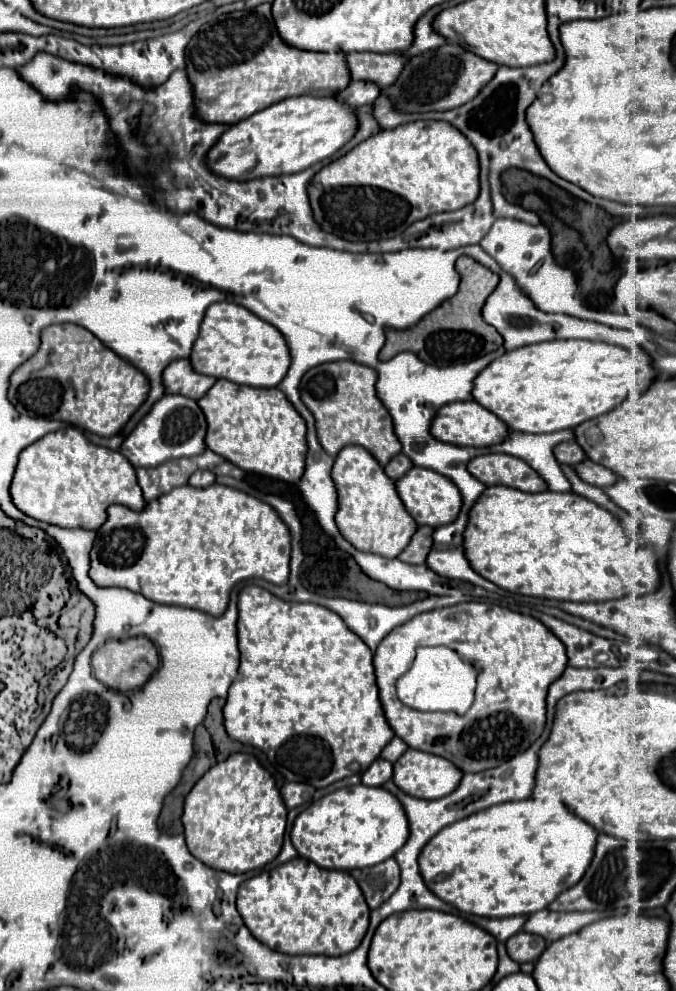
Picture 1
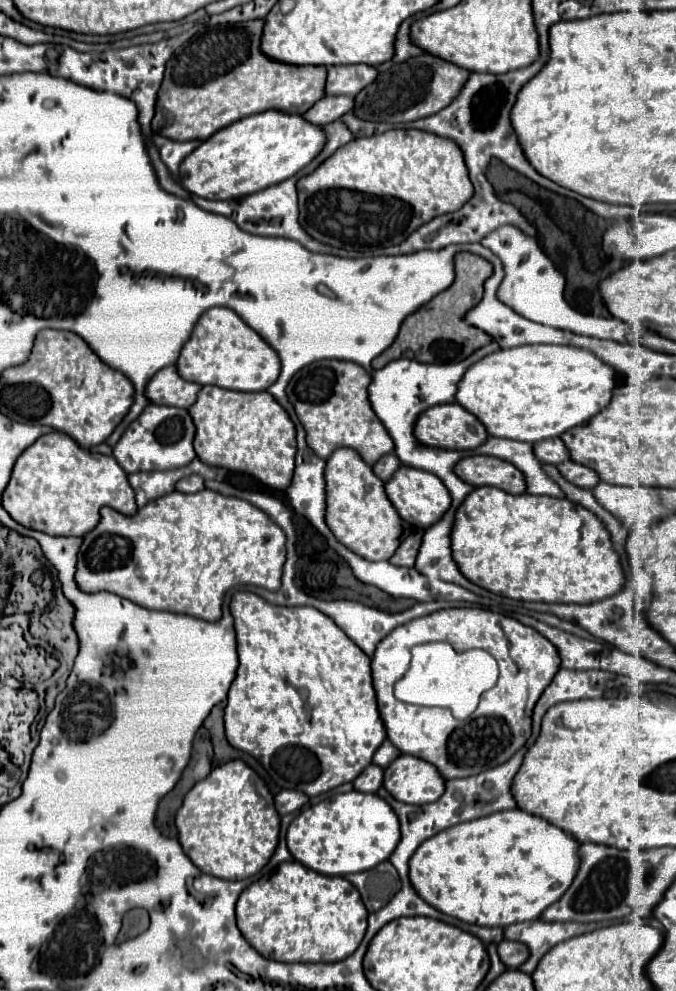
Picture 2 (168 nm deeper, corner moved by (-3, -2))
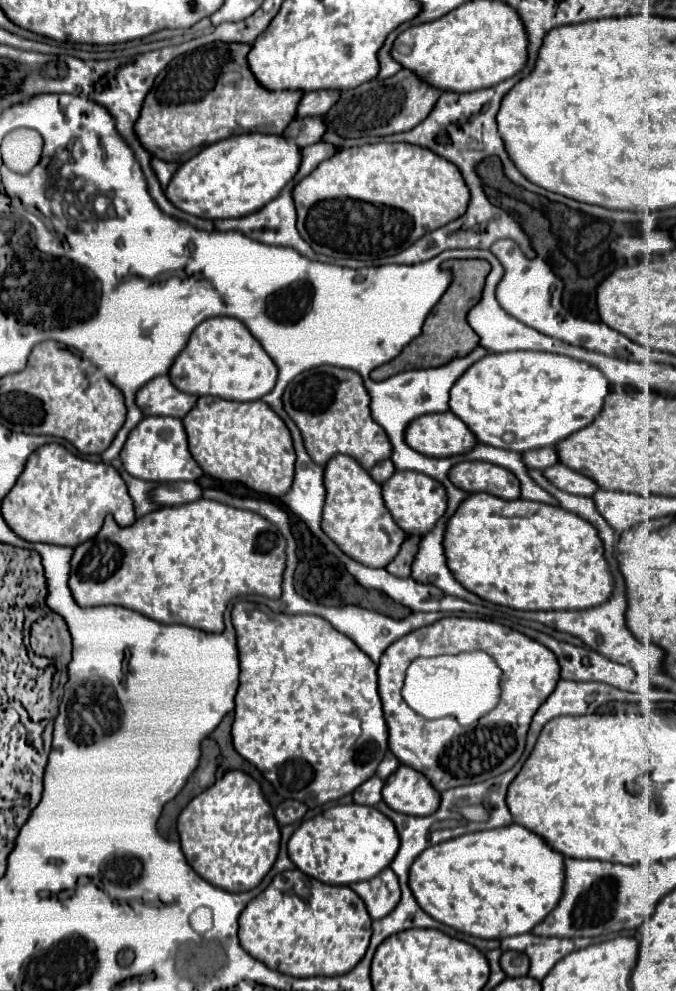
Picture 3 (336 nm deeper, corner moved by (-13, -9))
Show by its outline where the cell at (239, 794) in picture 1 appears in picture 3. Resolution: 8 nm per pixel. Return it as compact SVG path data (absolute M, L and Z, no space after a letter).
M228 771L212 787L194 797L178 817L178 833L182 851L192 869L202 879L224 891L250 891L258 887L264 875L272 869L280 849L280 825L274 817L274 811L264 797L258 781L254 781L244 771Z

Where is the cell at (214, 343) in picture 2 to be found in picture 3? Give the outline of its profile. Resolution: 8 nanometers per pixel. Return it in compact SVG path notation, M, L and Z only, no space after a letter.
M212 317L202 321L190 335L186 349L170 369L172 383L192 395L216 395L232 401L256 401L268 395L278 379L278 367L248 327L234 317Z

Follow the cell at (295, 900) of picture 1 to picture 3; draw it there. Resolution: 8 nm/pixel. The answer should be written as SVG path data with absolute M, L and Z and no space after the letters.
M300 869L284 871L254 897L240 915L240 943L266 967L294 975L344 975L364 957L372 919L364 901L350 887L334 887L304 875Z

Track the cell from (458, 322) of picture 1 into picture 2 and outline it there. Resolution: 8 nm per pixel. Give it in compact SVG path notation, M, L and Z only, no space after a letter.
M458 252L454 256L454 268L456 278L450 288L440 292L434 300L418 308L414 314L410 314L400 328L400 334L396 336L394 344L382 352L374 362L372 368L384 368L388 362L398 358L410 358L418 362L430 362L430 364L446 364L446 362L458 362L462 358L468 358L474 350L480 346L492 342L488 334L482 334L478 328L466 328L462 326L462 316L482 300L484 294L484 280L492 274L492 264L484 260L482 256L474 256L470 252Z

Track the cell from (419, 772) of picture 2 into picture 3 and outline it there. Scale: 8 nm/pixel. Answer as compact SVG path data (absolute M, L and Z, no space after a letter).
M400 765L400 769L386 779L382 797L392 809L408 815L432 815L440 807L440 793L434 785L408 765Z

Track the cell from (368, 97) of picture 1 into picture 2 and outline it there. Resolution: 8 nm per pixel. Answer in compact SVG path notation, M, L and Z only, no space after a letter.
M324 96L310 110L306 110L302 118L306 118L306 122L314 126L324 126L338 120L342 114L352 110L352 106L354 102L350 96Z

